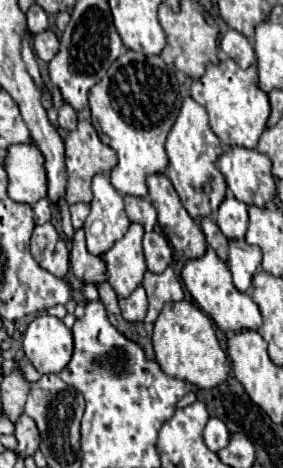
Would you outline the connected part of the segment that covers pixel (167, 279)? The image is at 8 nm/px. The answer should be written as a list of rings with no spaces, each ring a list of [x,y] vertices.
[[[172,265],[164,273],[150,273],[148,271],[144,275],[142,287],[146,289],[146,295],[148,295],[148,315],[146,315],[148,323],[156,321],[156,317],[162,311],[164,303],[182,301],[184,299],[182,285],[180,285]]]

